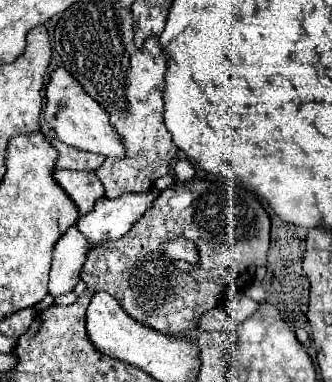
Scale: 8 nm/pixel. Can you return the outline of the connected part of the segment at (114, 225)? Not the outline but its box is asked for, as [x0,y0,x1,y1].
[77,189,159,249]

